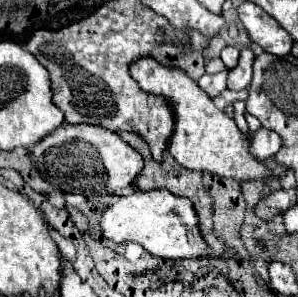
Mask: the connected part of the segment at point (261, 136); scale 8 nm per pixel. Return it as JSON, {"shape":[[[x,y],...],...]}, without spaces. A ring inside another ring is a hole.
{"shape":[[[261,127],[251,135],[249,153],[257,159],[269,159],[271,155],[275,155],[275,151],[279,151],[279,145],[281,145],[281,137],[275,131]]]}

